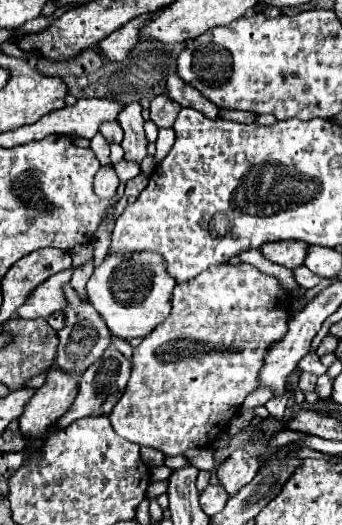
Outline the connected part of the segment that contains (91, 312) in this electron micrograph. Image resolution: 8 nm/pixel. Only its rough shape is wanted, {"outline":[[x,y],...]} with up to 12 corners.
{"outline":[[65,287],[57,361],[79,377],[109,347],[111,331],[89,301]]}

